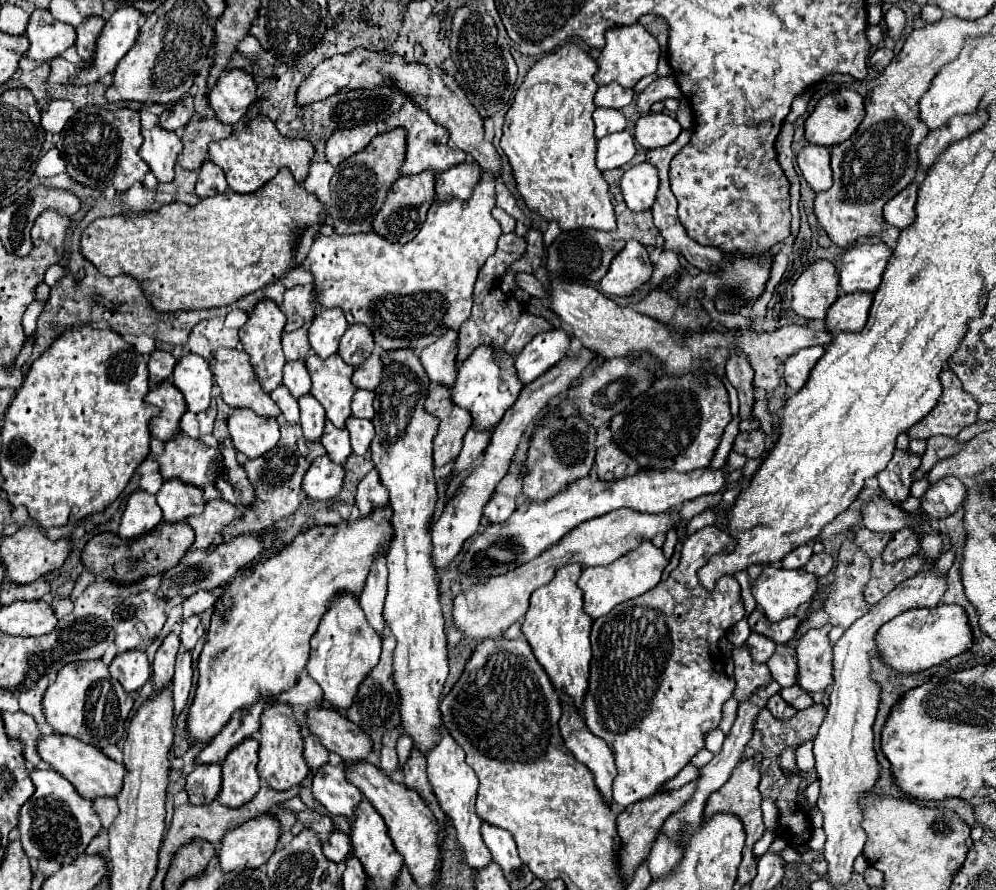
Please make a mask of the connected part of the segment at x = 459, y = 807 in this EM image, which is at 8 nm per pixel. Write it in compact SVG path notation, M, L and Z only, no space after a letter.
M443 729L439 743L433 747L433 751L427 753L427 777L433 787L433 793L443 809L443 813L451 819L455 831L457 831L457 843L463 851L461 859L469 867L487 867L491 861L489 849L481 839L481 819L473 811L473 803L477 797L477 775L475 771L465 763L465 751L453 743L451 735Z

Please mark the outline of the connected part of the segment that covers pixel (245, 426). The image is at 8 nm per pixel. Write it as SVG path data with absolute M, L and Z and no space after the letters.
M233 409L227 419L231 441L249 459L267 453L279 441L279 425L273 417L261 417L251 409Z

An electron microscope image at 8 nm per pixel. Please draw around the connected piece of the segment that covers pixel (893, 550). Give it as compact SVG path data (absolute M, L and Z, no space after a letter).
M909 527L895 531L893 539L889 541L889 545L883 551L885 563L895 563L895 561L899 561L903 557L911 557L911 555L919 553L921 551L919 541L921 541L921 535L917 531L913 531L913 529L909 529Z

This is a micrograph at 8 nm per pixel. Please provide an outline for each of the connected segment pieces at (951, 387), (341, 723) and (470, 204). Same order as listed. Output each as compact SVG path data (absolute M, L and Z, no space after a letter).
M943 369L939 375L943 385L943 393L933 407L933 411L915 423L907 435L909 439L929 439L933 435L955 437L963 427L975 423L977 415L977 401L963 391L961 381L949 369Z
M309 709L307 727L329 753L337 753L343 761L353 763L369 755L369 739L365 739L365 733L335 709Z
M481 181L475 185L473 195L465 201L453 199L445 205L433 203L427 211L427 219L413 241L407 245L389 243L377 237L373 231L357 235L317 235L307 253L307 265L313 275L315 297L323 307L339 307L345 313L349 325L363 323L371 329L375 343L385 351L393 347L413 347L425 349L429 343L437 341L443 331L459 329L459 325L469 319L473 305L473 285L485 259L497 249L497 239L501 235L499 223L493 219L491 209L495 207L495 181Z

